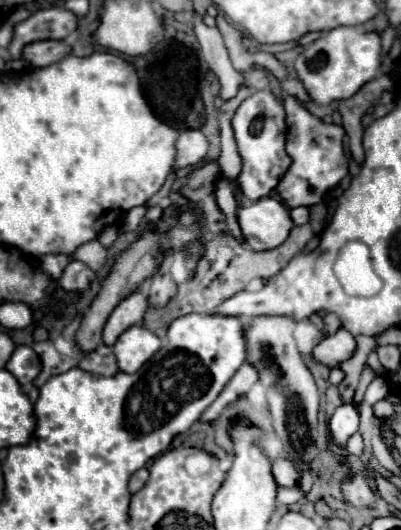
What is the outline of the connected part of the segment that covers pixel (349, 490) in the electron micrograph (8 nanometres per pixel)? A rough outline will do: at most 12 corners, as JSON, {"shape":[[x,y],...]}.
{"shape":[[348,475],[342,491],[354,507],[377,507],[360,475]]}

